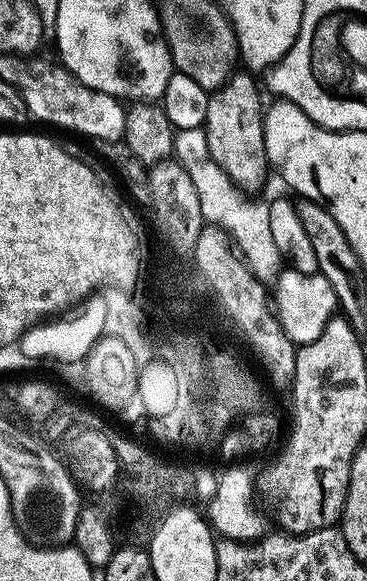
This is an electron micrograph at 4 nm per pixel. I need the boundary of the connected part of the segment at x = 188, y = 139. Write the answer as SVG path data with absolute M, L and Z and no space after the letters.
M204 127L178 131L173 137L172 155L191 174L191 182L194 183L195 190L199 190L199 210L203 210L205 221L216 224L232 237L248 268L256 269L257 263L265 264L269 260L269 272L258 271L257 281L266 286L276 285L277 277L283 271L283 261L279 254L279 246L275 246L275 241L271 238L268 203L256 204L253 201L256 199L240 192L231 182L231 178L227 178L227 174L215 162L215 158L211 158L207 150Z

